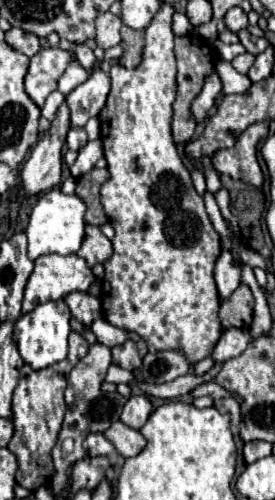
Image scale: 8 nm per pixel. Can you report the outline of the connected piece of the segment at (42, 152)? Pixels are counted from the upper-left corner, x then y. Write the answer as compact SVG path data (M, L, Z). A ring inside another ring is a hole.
M64 101L58 107L58 113L44 135L32 149L24 169L22 169L22 185L28 195L46 193L54 189L62 181L62 147L66 143L66 135L70 129L70 109Z

